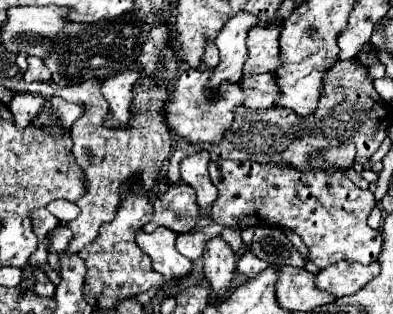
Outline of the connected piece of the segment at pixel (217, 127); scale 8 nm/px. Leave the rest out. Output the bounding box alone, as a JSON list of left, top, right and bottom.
[166,69,240,143]

